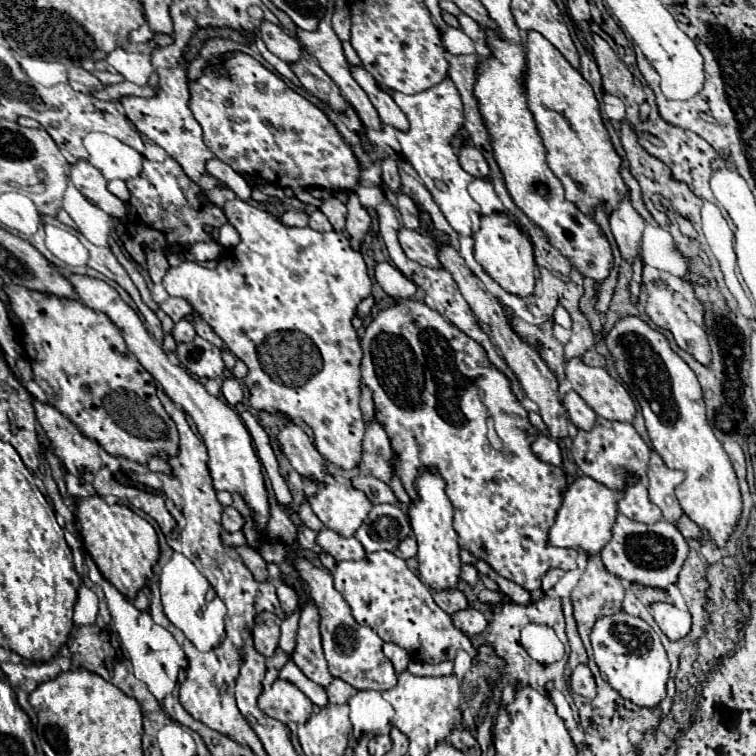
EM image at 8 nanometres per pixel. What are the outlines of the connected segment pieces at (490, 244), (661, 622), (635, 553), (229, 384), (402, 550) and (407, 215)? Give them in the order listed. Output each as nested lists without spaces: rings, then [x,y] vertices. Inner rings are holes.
[[[492,214],[492,216],[482,216],[482,226],[474,238],[474,256],[478,264],[486,270],[486,274],[508,294],[528,298],[534,294],[534,284],[536,284],[536,262],[532,254],[532,244],[530,240],[522,234],[516,222],[506,218],[504,214]]]
[[[656,602],[650,608],[656,624],[670,640],[684,638],[690,632],[690,626],[692,626],[690,612],[678,610],[674,604],[666,604],[666,602]]]
[[[618,514],[612,534],[612,540],[600,552],[602,562],[610,572],[628,582],[638,582],[662,590],[678,580],[678,572],[688,556],[688,544],[674,524],[666,520],[660,520],[656,524],[642,524]]]
[[[228,376],[222,384],[222,392],[224,392],[224,398],[228,400],[230,406],[236,406],[242,398],[244,398],[244,390],[242,390],[242,384],[234,378],[234,376]]]
[[[408,536],[408,538],[404,538],[404,540],[398,544],[398,548],[396,548],[396,554],[398,554],[400,558],[404,558],[404,560],[408,560],[408,558],[414,558],[414,556],[416,556],[416,552],[418,552],[418,546],[416,546],[416,540],[414,540],[414,536]]]
[[[398,194],[396,208],[402,214],[402,220],[404,220],[406,228],[418,228],[420,226],[420,212],[418,212],[414,200],[408,194]]]

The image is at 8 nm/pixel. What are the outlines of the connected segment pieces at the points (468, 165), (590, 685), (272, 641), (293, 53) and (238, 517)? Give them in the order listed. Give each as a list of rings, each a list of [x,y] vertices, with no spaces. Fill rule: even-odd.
[[[464,146],[464,148],[460,150],[458,158],[460,158],[462,168],[464,168],[470,176],[474,176],[474,178],[484,178],[484,176],[490,174],[490,168],[488,168],[486,160],[484,160],[482,152],[480,152],[476,146]]]
[[[580,664],[580,668],[572,670],[570,688],[574,694],[584,696],[588,700],[592,700],[596,696],[596,682],[594,682],[594,676],[586,664]]]
[[[260,612],[256,614],[254,620],[254,646],[260,654],[264,654],[266,658],[272,658],[274,650],[278,648],[278,638],[280,638],[280,618],[272,612]]]
[[[264,20],[264,24],[260,24],[258,30],[260,38],[264,40],[266,48],[276,54],[278,58],[282,58],[284,62],[296,62],[300,60],[300,42],[294,40],[292,36],[288,36],[280,26]]]
[[[228,506],[224,508],[224,514],[222,514],[222,526],[226,532],[238,532],[244,526],[244,518],[234,506]]]

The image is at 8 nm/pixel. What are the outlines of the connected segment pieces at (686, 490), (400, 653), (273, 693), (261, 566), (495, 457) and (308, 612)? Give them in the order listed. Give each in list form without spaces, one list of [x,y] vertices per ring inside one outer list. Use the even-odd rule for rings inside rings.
[[[640,316],[618,318],[604,340],[618,376],[642,408],[654,450],[664,458],[668,468],[686,474],[684,482],[676,486],[676,498],[684,514],[700,528],[706,528],[718,546],[724,546],[738,524],[742,498],[732,462],[706,420],[704,398],[696,374],[672,350],[668,338]]]
[[[386,642],[386,644],[384,644],[384,654],[386,654],[386,658],[390,658],[396,674],[400,674],[400,672],[406,670],[410,658],[408,658],[408,652],[406,652],[404,648],[400,648],[400,646],[392,644],[392,642]]]
[[[280,678],[272,686],[262,690],[262,694],[258,696],[258,706],[264,714],[284,724],[302,724],[312,714],[312,702],[308,700],[308,696],[304,696],[304,692],[294,684]]]
[[[244,544],[244,546],[234,546],[232,548],[240,558],[242,558],[242,562],[252,570],[252,574],[256,576],[256,580],[266,580],[268,576],[266,576],[266,562],[262,560],[262,556],[256,552],[256,550],[252,550],[248,544]]]
[[[400,300],[380,310],[366,326],[360,346],[364,352],[362,382],[374,392],[376,414],[386,426],[392,450],[398,454],[396,470],[406,492],[414,496],[418,468],[434,466],[446,480],[446,494],[454,506],[454,530],[460,546],[470,550],[472,556],[486,560],[500,576],[514,580],[528,592],[540,588],[540,578],[550,568],[576,568],[576,550],[546,544],[562,504],[566,474],[562,468],[538,460],[530,450],[536,430],[528,422],[528,412],[514,398],[510,380],[488,364],[484,348],[418,300]],[[478,390],[484,392],[484,400],[480,400]],[[488,418],[494,420],[492,426],[502,440],[502,450],[492,448],[488,442]]]
[[[306,604],[300,610],[298,632],[296,632],[296,648],[290,656],[294,664],[316,684],[328,688],[332,682],[332,674],[328,672],[328,664],[324,664],[324,652],[320,644],[320,614],[314,604]]]

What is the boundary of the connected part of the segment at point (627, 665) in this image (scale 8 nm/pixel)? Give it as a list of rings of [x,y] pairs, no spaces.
[[[624,610],[602,616],[596,620],[590,634],[594,660],[602,674],[606,674],[608,684],[626,700],[632,700],[638,706],[658,706],[666,696],[666,682],[670,672],[670,662],[666,650],[660,642],[660,636],[638,616],[630,616]]]

